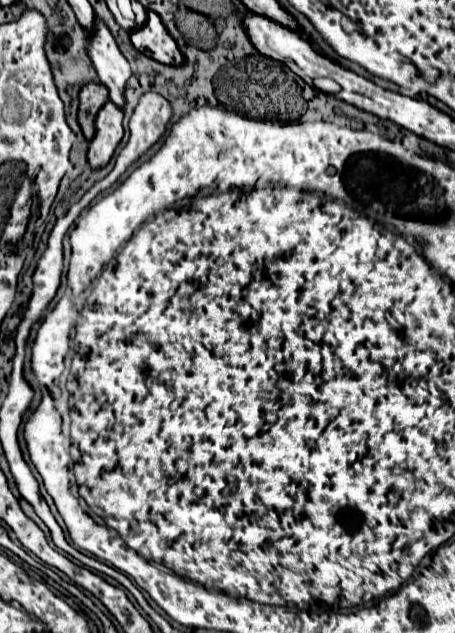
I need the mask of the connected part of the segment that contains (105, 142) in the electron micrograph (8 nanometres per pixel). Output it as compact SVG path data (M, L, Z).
M108 101L96 117L96 133L90 141L88 163L92 169L104 167L114 155L118 143L122 139L122 111Z

